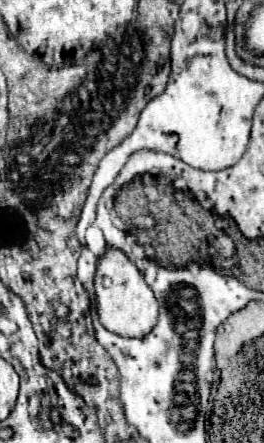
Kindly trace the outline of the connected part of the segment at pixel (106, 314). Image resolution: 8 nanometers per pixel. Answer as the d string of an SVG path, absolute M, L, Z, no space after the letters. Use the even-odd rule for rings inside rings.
M111 247L99 259L95 293L97 293L99 321L111 333L117 333L121 337L145 337L157 325L157 307L159 307L157 299L149 289L149 285L145 283L141 271L119 249Z

